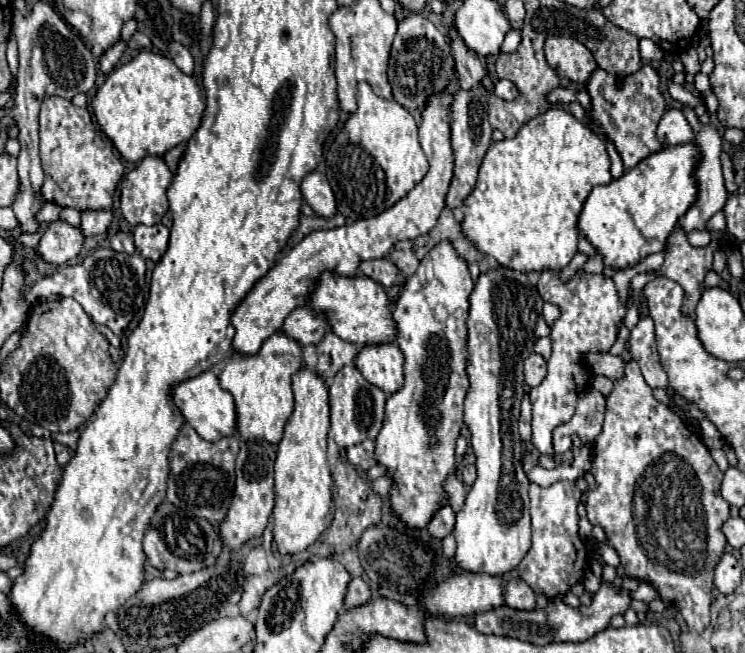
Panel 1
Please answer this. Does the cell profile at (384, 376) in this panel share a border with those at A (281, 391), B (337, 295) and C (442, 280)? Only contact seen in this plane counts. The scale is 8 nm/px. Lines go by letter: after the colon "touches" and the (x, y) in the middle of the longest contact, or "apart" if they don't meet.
A: apart
B: touches (378, 344)
C: touches (402, 369)

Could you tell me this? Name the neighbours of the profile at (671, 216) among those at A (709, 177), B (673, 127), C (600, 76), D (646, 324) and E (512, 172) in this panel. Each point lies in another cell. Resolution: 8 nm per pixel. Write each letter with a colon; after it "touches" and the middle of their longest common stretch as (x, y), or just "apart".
A: touches (695, 180)
B: touches (677, 144)
C: touches (643, 158)
D: apart
E: touches (585, 201)

